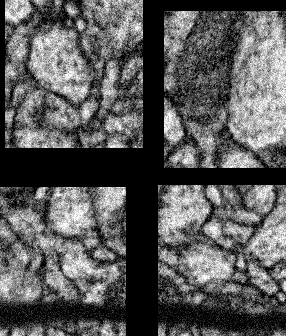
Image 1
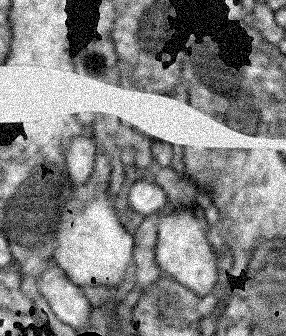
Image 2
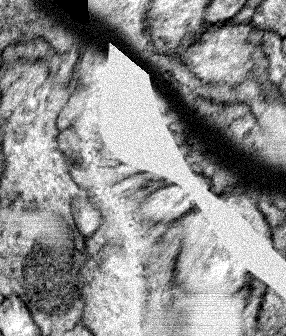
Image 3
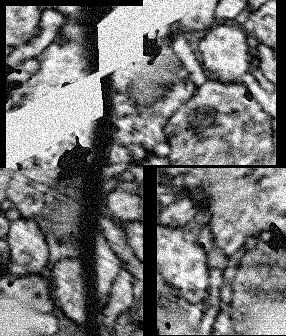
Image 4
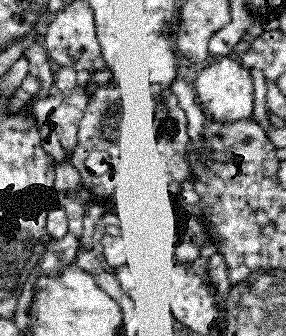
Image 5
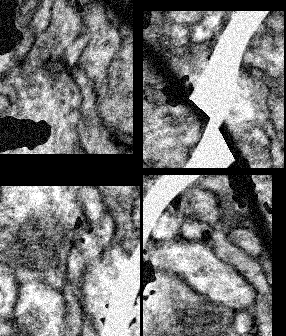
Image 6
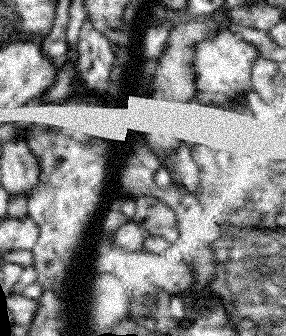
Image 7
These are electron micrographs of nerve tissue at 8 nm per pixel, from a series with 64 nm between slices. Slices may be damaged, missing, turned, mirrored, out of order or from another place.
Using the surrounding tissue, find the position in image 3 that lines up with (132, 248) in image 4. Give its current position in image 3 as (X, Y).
(174, 255)

